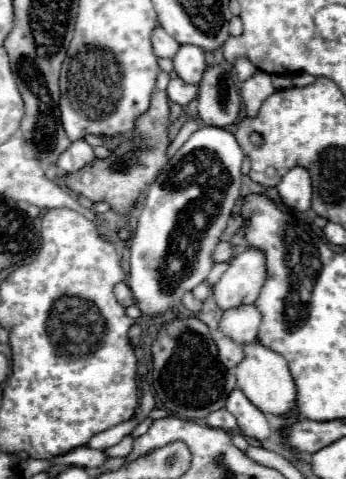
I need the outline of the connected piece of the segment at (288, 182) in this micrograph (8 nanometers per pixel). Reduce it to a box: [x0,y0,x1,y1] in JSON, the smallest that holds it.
[277,165,311,211]

